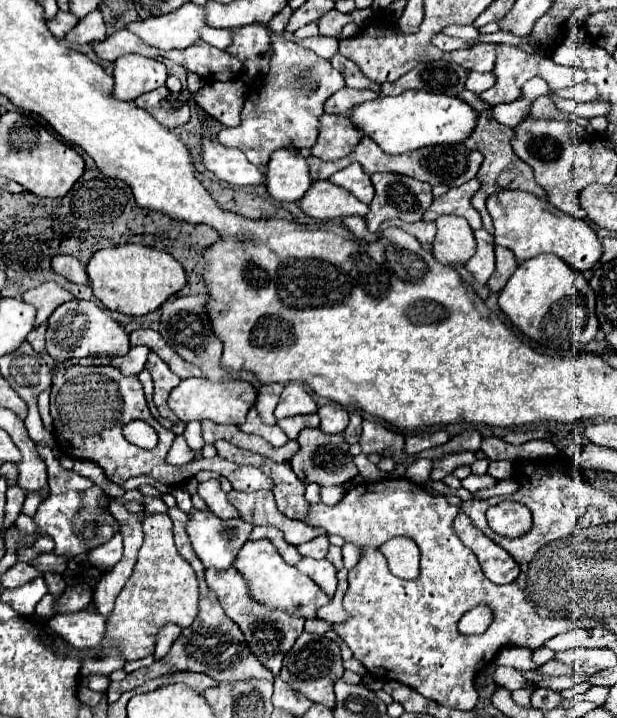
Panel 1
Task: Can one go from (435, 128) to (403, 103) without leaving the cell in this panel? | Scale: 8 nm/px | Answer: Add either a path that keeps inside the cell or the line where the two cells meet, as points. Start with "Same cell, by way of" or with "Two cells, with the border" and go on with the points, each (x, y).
Same cell, by way of (418, 113)

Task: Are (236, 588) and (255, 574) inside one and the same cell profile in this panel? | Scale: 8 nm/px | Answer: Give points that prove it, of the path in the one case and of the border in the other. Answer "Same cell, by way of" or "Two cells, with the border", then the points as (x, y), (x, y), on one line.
Two cells, with the border (233, 567), (244, 576), (252, 598), (261, 602), (261, 605), (266, 605), (273, 609), (282, 609), (293, 614)

